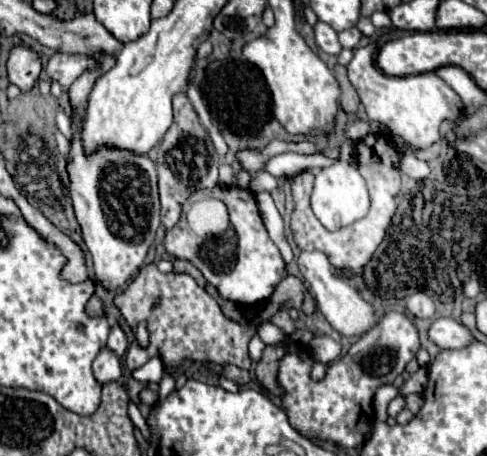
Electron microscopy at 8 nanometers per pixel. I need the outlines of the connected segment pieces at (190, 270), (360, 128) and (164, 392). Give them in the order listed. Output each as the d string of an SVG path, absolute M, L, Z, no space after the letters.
M176 259L176 261L174 261L174 271L180 271L180 273L188 273L188 275L192 275L200 287L206 287L208 285L208 281L204 279L204 275L202 275L202 273L200 273L190 261L186 261L186 259Z
M354 119L350 125L348 125L348 129L346 129L346 133L348 133L348 137L350 139L362 139L362 137L366 137L368 135L368 123L366 121L360 121L360 119Z
M164 371L164 377L162 378L159 388L159 396L161 399L164 399L175 389L175 383L175 378L167 371Z

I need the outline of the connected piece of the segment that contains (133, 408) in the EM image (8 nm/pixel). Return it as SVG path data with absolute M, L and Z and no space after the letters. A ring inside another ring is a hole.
M130 400L130 403L128 405L128 415L129 415L132 423L134 424L134 426L140 430L140 432L143 435L143 437L145 438L145 440L149 440L150 431L146 424L146 420L142 416L138 406L132 400Z

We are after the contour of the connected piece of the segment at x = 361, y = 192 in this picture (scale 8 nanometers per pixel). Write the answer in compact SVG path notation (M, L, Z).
M334 163L330 167L324 167L316 173L314 191L312 191L312 209L314 215L322 221L326 229L340 229L346 225L352 225L354 221L362 219L368 213L370 201L366 191L366 181L360 175L356 163Z

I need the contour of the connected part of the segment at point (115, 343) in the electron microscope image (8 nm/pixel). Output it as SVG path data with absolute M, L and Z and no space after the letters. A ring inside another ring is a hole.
M112 327L110 337L108 337L108 349L114 351L118 357L122 357L128 349L128 337L120 327Z

